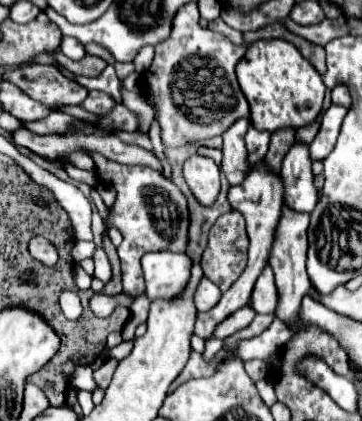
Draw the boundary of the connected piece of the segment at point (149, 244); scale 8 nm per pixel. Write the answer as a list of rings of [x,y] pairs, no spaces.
[[[89,153],[95,161],[95,173],[99,181],[109,187],[115,187],[117,201],[111,209],[109,221],[123,233],[123,243],[117,247],[117,254],[121,259],[121,273],[123,273],[123,293],[137,297],[145,291],[141,257],[149,251],[185,251],[187,245],[187,227],[189,227],[189,213],[187,201],[183,193],[165,177],[161,177],[155,169],[139,167],[139,165],[119,165],[115,161],[107,161],[99,157],[99,153]]]

